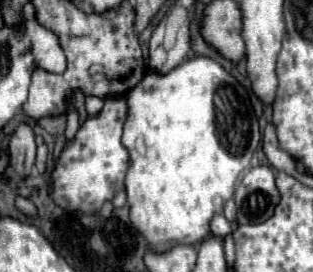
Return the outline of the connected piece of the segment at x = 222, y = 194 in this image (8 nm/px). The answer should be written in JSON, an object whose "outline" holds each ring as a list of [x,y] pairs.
{"outline":[[[191,57],[185,63],[181,63],[177,69],[173,69],[171,73],[155,73],[151,71],[135,89],[131,89],[127,93],[127,121],[125,121],[125,129],[123,129],[123,145],[129,151],[129,171],[125,177],[125,191],[127,191],[127,203],[131,207],[131,223],[135,225],[135,229],[139,229],[143,233],[143,237],[147,239],[149,247],[153,251],[169,251],[171,247],[183,243],[183,245],[195,245],[201,243],[207,235],[209,235],[209,221],[213,215],[223,213],[223,203],[227,199],[233,197],[235,191],[235,183],[239,179],[239,175],[249,169],[251,165],[251,157],[259,147],[261,141],[261,131],[259,131],[259,121],[255,117],[253,105],[249,101],[249,95],[245,91],[245,87],[229,73],[225,71],[217,61],[213,61],[211,57]]]}

